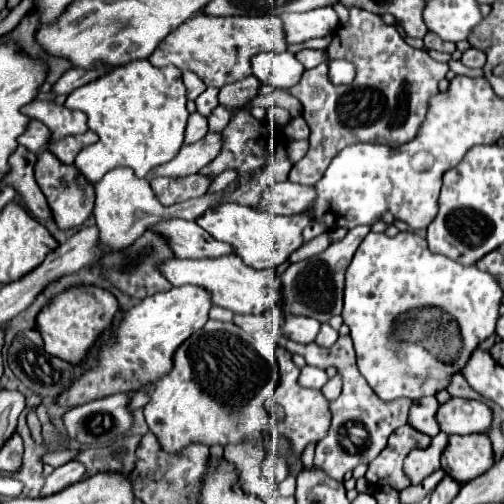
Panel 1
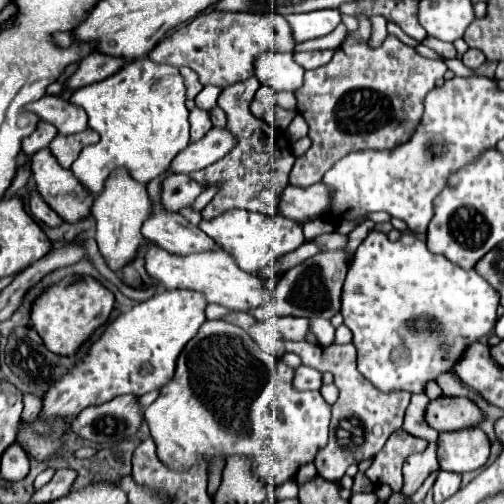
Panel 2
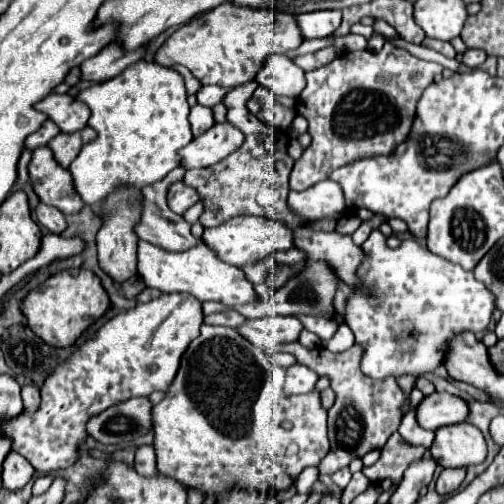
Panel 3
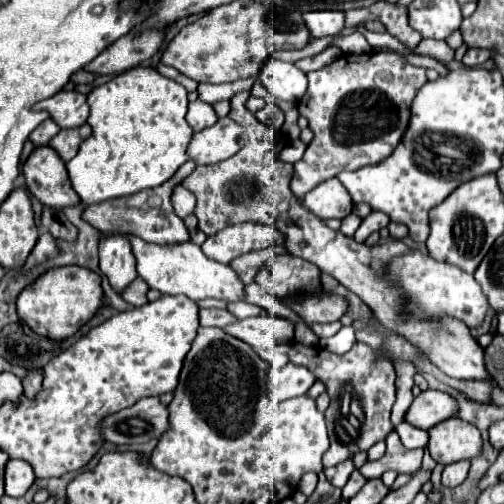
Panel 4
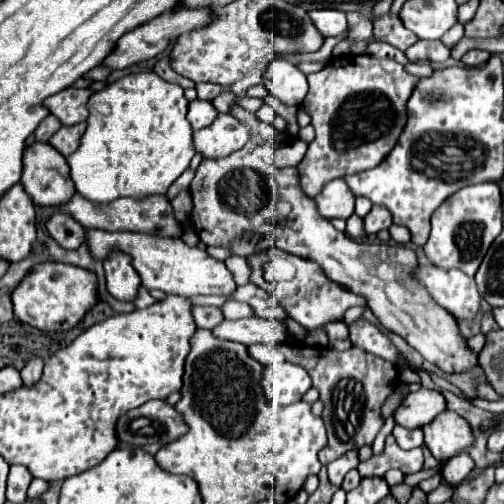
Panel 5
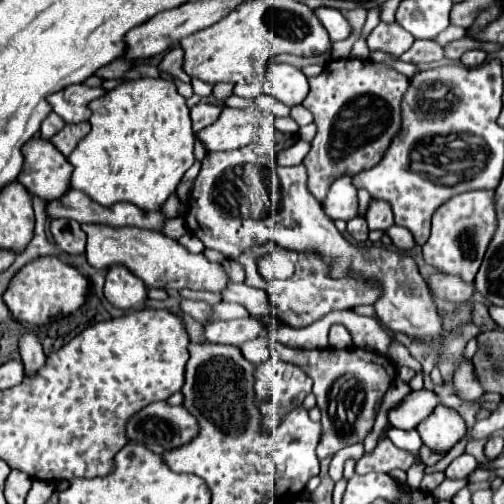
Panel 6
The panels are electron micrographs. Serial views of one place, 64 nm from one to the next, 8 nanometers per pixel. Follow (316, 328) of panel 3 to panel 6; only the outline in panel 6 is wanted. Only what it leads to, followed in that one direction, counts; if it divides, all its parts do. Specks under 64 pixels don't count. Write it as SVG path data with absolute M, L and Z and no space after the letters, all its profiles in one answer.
M334 324L334 326L330 328L330 346L332 346L332 348L338 348L338 350L352 346L350 334L348 334L348 330L346 330L342 324Z

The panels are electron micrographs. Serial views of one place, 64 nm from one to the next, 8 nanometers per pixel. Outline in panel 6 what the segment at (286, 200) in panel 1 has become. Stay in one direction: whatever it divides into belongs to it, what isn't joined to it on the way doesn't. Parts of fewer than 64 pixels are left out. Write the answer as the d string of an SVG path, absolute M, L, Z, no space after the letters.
M342 176L332 182L326 200L322 200L322 208L332 220L352 220L358 216L358 200L356 188L352 186L350 176Z

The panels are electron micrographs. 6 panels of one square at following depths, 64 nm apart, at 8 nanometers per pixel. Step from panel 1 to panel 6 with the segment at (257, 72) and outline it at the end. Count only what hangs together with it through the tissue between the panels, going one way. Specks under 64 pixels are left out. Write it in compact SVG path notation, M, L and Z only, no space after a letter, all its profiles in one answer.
M272 62L268 66L266 82L264 82L264 92L278 98L286 106L298 106L308 94L308 80L302 74L302 70L290 66L290 64L280 64Z

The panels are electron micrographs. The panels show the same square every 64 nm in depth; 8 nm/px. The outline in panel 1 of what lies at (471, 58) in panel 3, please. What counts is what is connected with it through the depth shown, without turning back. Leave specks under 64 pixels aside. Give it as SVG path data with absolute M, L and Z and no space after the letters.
M476 48L466 50L460 60L462 60L462 64L468 66L468 68L484 68L484 64L486 64L484 52L480 52L480 50L476 50Z

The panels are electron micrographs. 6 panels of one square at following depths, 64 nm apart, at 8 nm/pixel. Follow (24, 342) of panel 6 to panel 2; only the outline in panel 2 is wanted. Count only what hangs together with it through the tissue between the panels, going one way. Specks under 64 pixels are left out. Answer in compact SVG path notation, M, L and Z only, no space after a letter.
M24 394L24 412L22 412L22 420L28 424L36 424L38 414L42 410L42 400L32 396L32 394Z

